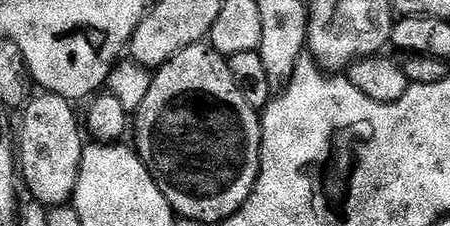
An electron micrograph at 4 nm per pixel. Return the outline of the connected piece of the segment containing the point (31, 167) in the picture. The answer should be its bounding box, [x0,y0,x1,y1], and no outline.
[17,92,85,207]

